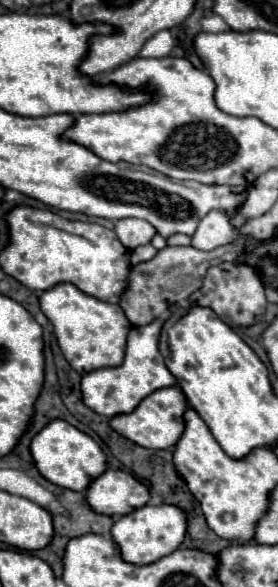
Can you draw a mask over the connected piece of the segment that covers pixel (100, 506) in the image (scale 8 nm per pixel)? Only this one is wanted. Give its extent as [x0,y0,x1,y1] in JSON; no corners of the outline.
[86,470,150,516]

